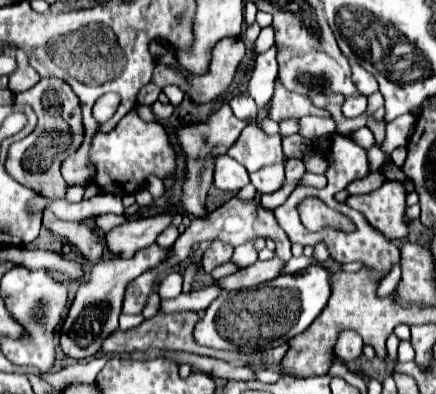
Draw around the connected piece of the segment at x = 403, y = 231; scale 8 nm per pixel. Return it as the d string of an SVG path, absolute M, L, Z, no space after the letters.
M386 182L382 188L362 194L348 196L346 204L368 220L368 224L382 232L388 240L406 240L410 236L410 228L406 222L406 196L404 186L400 182Z

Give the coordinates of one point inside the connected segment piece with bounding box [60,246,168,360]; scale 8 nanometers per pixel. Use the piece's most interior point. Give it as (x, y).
(93, 316)

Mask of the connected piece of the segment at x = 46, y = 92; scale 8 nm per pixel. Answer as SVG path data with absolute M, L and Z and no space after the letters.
M40 78L36 86L26 92L16 94L16 104L30 104L38 116L36 130L20 142L14 142L8 150L6 172L20 182L22 186L42 194L48 200L64 200L68 184L60 174L60 164L64 158L74 154L84 142L84 124L82 124L82 106L74 90L58 78Z

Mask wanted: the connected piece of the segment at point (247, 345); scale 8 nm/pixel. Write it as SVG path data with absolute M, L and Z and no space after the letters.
M312 264L296 274L282 274L270 282L242 288L236 292L222 292L208 308L204 318L196 324L194 338L202 346L218 350L238 350L246 354L264 348L280 346L292 336L304 332L312 320L322 312L330 298L330 270Z

